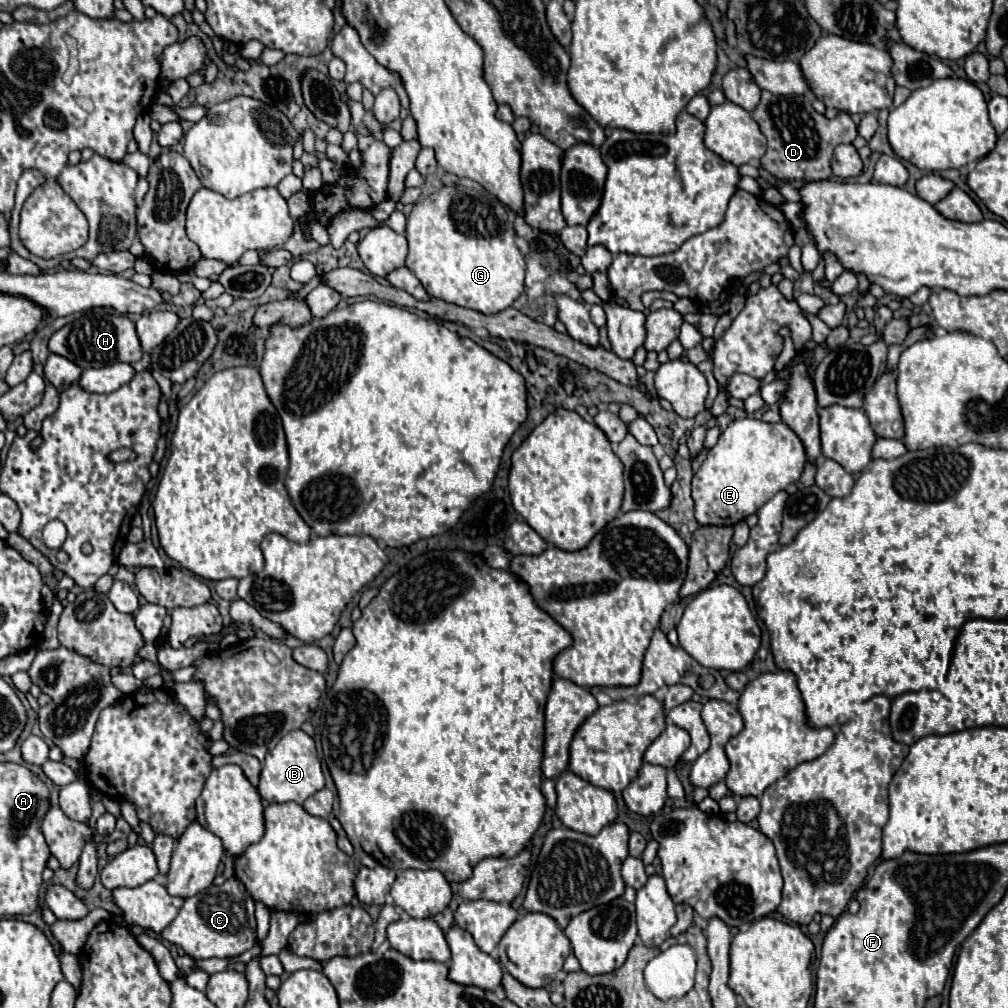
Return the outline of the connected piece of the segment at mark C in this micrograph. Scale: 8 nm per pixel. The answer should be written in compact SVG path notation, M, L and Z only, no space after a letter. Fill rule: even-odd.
M229 878L221 886L209 886L205 892L199 892L199 894L187 898L183 908L179 910L177 918L163 932L159 932L159 938L183 948L185 954L189 954L195 960L239 956L255 944L255 902L237 878Z

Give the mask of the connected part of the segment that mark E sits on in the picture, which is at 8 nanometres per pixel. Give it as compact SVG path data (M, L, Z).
M755 418L733 420L693 476L697 522L701 526L735 526L749 514L755 514L765 500L797 482L805 462L805 448L787 424L769 424Z

